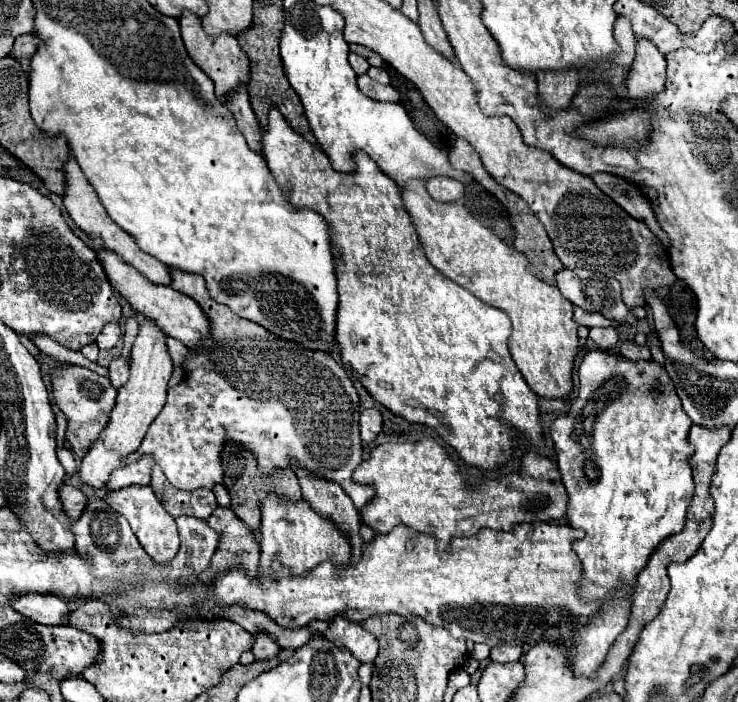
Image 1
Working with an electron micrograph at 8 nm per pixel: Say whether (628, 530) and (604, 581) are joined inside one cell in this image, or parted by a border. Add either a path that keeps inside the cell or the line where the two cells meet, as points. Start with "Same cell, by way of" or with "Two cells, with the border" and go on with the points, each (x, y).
Same cell, by way of (625, 543), (611, 563), (614, 577)

